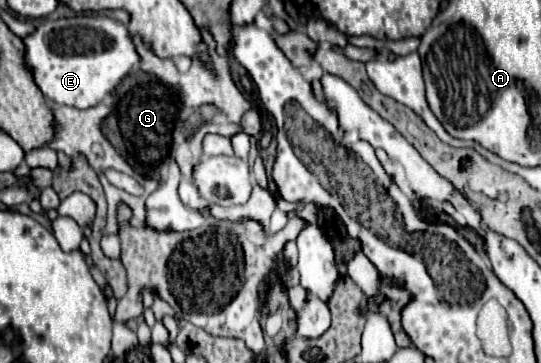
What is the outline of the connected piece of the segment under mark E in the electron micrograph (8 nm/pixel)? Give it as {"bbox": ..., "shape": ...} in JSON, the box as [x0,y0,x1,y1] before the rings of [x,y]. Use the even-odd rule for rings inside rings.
{"bbox":[22,16,140,112],"shape":[[[74,16],[74,18],[44,20],[44,22],[38,22],[34,32],[22,38],[22,42],[24,42],[24,62],[28,70],[32,70],[32,78],[36,86],[46,96],[46,100],[62,106],[90,108],[100,102],[108,102],[112,112],[114,86],[140,62],[140,56],[132,46],[132,38],[128,36],[126,26],[106,16]]]}

